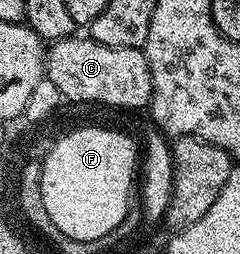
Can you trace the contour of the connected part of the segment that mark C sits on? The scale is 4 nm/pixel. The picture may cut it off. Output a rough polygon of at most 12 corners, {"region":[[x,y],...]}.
{"region":[[52,40],[46,79],[64,101],[143,108],[142,48]]}

